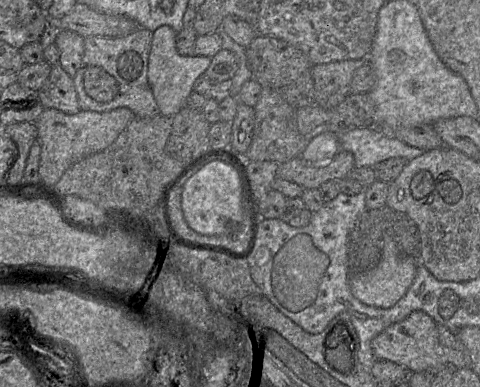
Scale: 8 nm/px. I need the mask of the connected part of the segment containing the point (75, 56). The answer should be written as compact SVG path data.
M61 30L55 40L60 52L59 65L71 77L74 78L81 67L85 41L81 35L70 31Z

